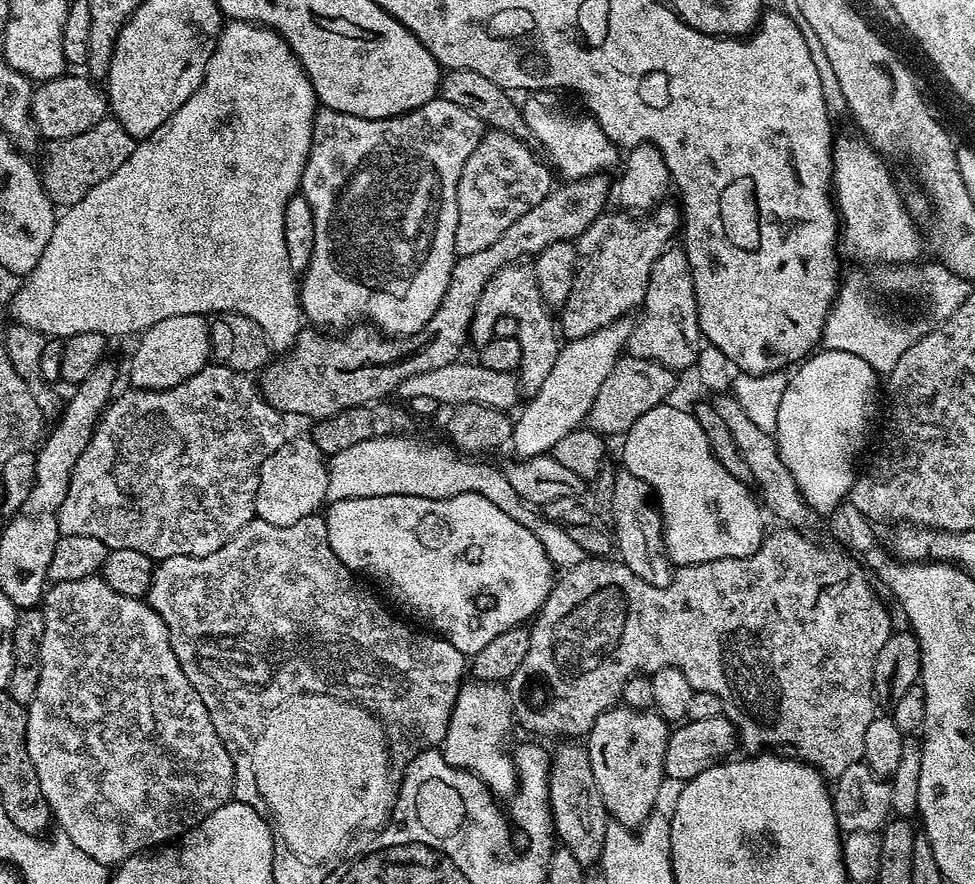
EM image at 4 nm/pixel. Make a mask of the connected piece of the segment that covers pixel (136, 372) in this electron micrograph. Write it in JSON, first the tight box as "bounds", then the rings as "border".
{"bounds":[128,314,212,390],"border":[[[178,314],[174,318],[162,318],[145,332],[139,333],[132,361],[128,364],[131,387],[146,390],[168,390],[178,386],[186,378],[194,378],[210,362],[212,347],[208,333],[208,320],[194,314]]]}

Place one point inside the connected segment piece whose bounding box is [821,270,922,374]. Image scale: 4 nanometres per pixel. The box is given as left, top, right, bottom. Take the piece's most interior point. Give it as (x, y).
(854, 326)

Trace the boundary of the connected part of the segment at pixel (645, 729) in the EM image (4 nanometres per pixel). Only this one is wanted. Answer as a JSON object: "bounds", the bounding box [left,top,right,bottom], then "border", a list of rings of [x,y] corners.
{"bounds":[586,706,670,829],"border":[[[617,706],[606,710],[588,731],[586,747],[590,766],[602,790],[602,802],[609,817],[626,828],[639,829],[657,811],[660,787],[666,784],[664,755],[670,735],[669,721],[659,712]]]}

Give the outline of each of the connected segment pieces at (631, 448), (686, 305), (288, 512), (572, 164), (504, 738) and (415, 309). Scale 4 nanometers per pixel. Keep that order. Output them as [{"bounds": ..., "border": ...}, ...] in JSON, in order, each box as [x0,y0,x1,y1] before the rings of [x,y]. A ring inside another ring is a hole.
[{"bounds":[622,402,766,565],"border":[[[665,402],[654,406],[654,410],[646,410],[622,443],[623,467],[642,478],[654,493],[655,503],[664,517],[664,541],[673,565],[742,558],[758,550],[766,535],[765,513],[753,489],[734,478],[734,474],[714,458],[702,426],[698,426],[689,409],[687,412],[684,408],[675,408],[672,402]]]},{"bounds":[626,246,702,370],"border":[[[670,246],[654,262],[639,316],[640,321],[637,319],[633,323],[632,337],[626,345],[631,355],[643,360],[657,360],[662,366],[673,370],[691,369],[695,365],[696,359],[700,357],[702,337],[694,294],[694,278],[688,254],[683,247]]]},{"bounds":[256,438,328,526],"border":[[[311,438],[285,439],[284,444],[262,462],[256,495],[256,516],[259,519],[274,526],[294,526],[294,522],[302,522],[302,518],[317,515],[327,500],[328,461]]]},{"bounds":[523,98,618,181],"border":[[[528,98],[528,101],[523,101],[524,120],[530,126],[533,137],[537,141],[540,139],[541,146],[548,151],[547,159],[554,165],[555,171],[559,175],[561,172],[565,181],[585,180],[587,176],[604,174],[609,171],[607,168],[617,167],[618,149],[610,138],[606,138],[606,134],[596,125],[595,120],[575,120],[540,99],[544,98]]]},{"bounds":[442,679,518,797],"border":[[[473,679],[472,684],[468,683],[461,683],[452,717],[448,719],[448,729],[442,745],[444,757],[446,762],[450,762],[454,767],[467,768],[469,772],[483,780],[491,788],[493,796],[511,797],[518,787],[516,761],[510,748],[508,752],[508,743],[512,740],[512,696],[504,689],[507,687],[503,683],[487,684],[485,680],[478,679]]]},{"bounds":[298,98,485,338],"border":[[[443,98],[431,100],[412,112],[403,112],[400,116],[391,116],[385,120],[367,120],[326,107],[317,111],[312,123],[310,154],[300,183],[302,195],[306,202],[310,202],[310,210],[314,210],[314,254],[298,284],[300,310],[303,319],[312,323],[309,325],[320,330],[348,330],[361,323],[360,316],[365,316],[366,319],[373,320],[381,328],[379,331],[388,338],[423,333],[430,318],[434,318],[452,281],[452,271],[458,259],[454,250],[454,230],[458,226],[458,178],[462,178],[462,166],[466,166],[466,158],[474,154],[474,146],[478,146],[485,131],[484,121],[478,119],[474,113],[462,110],[462,106],[454,106],[454,102]]]}]

